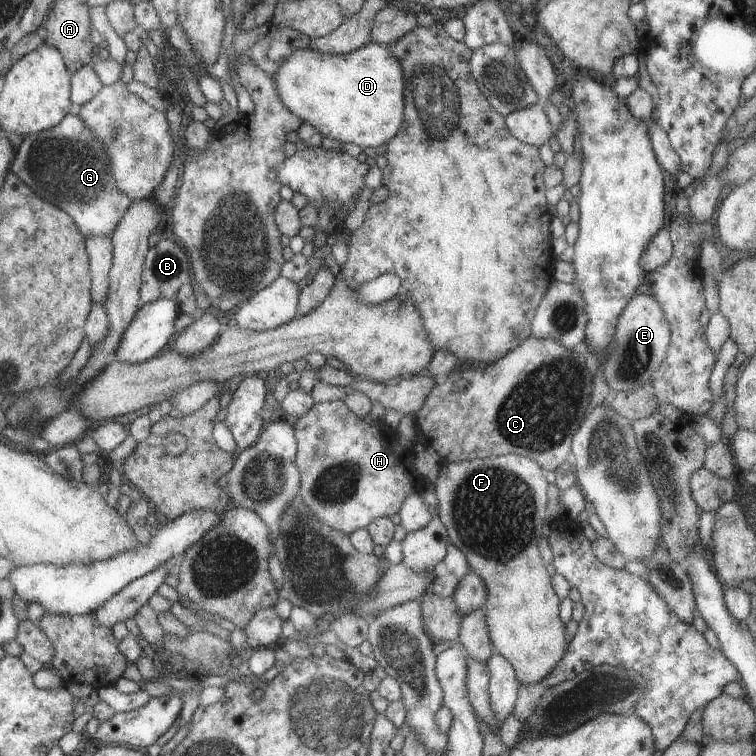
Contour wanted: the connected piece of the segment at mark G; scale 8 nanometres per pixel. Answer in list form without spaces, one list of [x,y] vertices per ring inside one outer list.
[[[74,111],[54,128],[25,136],[10,171],[22,178],[38,196],[66,210],[86,238],[111,236],[132,204],[132,200],[116,188],[110,158],[104,154],[100,140]]]

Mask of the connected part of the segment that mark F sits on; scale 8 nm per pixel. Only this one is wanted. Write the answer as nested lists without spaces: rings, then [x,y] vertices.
[[[500,455],[488,459],[447,462],[440,466],[437,480],[433,483],[438,498],[439,517],[454,544],[486,586],[484,612],[496,652],[502,654],[514,667],[520,684],[538,684],[544,676],[556,668],[566,654],[568,638],[566,626],[560,620],[560,599],[552,588],[547,563],[540,556],[538,542],[543,537],[542,527],[549,523],[546,518],[548,504],[548,480],[545,470],[520,455]]]

